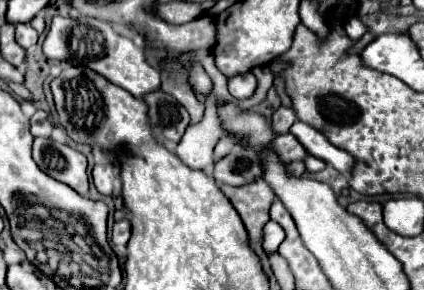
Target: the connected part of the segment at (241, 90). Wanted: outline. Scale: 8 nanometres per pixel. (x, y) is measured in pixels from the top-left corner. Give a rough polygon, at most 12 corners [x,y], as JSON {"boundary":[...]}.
{"boundary":[[253,73],[229,79],[229,93],[235,99],[249,99],[257,89]]}

